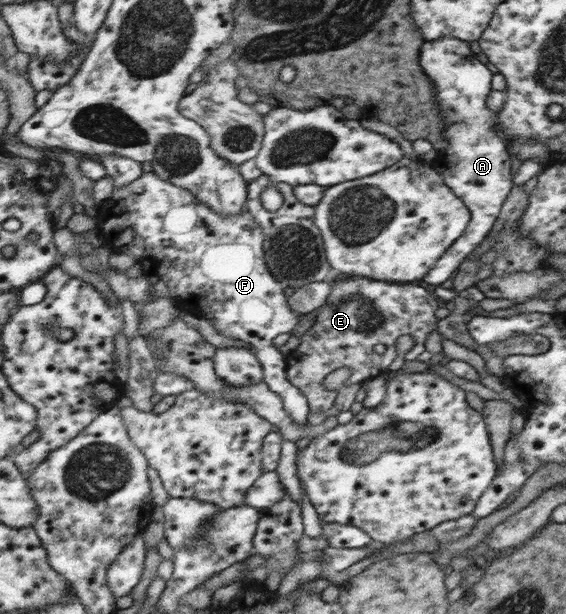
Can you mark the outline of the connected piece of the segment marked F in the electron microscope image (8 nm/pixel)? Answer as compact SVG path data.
M151 171L151 172L149 172L149 173L146 173L146 174L143 174L143 176L141 176L141 178L139 178L139 180L137 180L137 181L135 181L135 182L133 182L133 183L131 183L131 184L129 184L129 186L124 186L124 187L123 187L123 188L117 188L117 189L114 189L114 190L113 190L113 193L112 193L112 194L111 194L111 197L110 197L110 198L108 198L108 199L106 199L106 200L104 200L104 202L103 202L103 203L100 203L100 204L99 204L99 205L98 205L98 206L97 206L97 207L95 207L95 208L93 208L93 210L94 210L94 211L95 211L95 212L96 212L96 214L97 214L97 215L98 215L98 216L99 216L99 218L100 218L100 220L101 220L101 222L100 222L100 223L99 223L99 227L98 227L98 230L99 230L99 234L101 234L101 235L102 235L102 237L103 237L103 242L104 242L104 243L103 243L103 244L104 244L104 245L105 245L105 246L107 246L107 247L109 247L109 248L110 248L110 249L111 249L111 250L112 250L112 252L113 252L113 253L114 253L114 252L125 252L125 253L127 253L127 254L131 254L131 255L132 255L132 256L133 256L133 257L134 257L134 258L135 258L135 260L137 260L137 261L136 261L136 262L139 262L139 263L141 263L141 264L142 264L142 269L143 269L143 272L144 272L144 276L145 276L145 277L147 277L147 278L148 278L148 279L149 279L149 280L150 280L150 281L151 281L151 282L152 282L152 283L153 283L153 284L154 284L154 287L155 287L155 288L156 288L156 290L154 290L154 298L152 298L152 300L146 300L146 302L135 302L135 310L136 310L136 313L137 313L137 315L138 315L138 319L139 319L139 322L140 322L140 321L141 321L141 319L142 319L142 317L143 317L143 316L142 316L142 314L141 314L141 308L143 308L143 305L144 305L144 304L145 304L145 303L147 303L147 302L151 302L151 301L157 301L157 300L160 300L160 298L161 298L161 297L162 297L162 296L165 296L165 297L168 297L168 298L169 298L169 299L171 299L171 300L173 300L173 302L174 302L174 303L175 303L175 305L176 305L176 306L178 306L178 307L179 307L179 308L180 308L180 309L181 309L181 310L188 310L188 311L189 311L189 312L193 312L193 314L196 314L196 315L197 315L197 316L199 316L199 317L201 317L201 318L205 318L205 319L207 319L207 320L208 320L208 321L209 321L209 322L210 322L210 323L211 323L211 324L213 324L213 325L214 325L214 326L215 326L215 328L216 328L216 329L217 329L217 330L218 330L218 331L219 331L219 332L220 332L220 333L223 333L223 334L224 334L224 335L227 335L227 336L228 336L228 337L233 337L233 338L234 338L234 339L241 339L241 340L243 340L243 341L245 341L245 342L246 342L246 343L249 343L249 344L251 344L251 346L252 346L252 349L254 349L254 351L255 351L255 353L256 353L256 355L257 355L257 356L258 356L258 359L259 359L259 360L260 360L260 361L261 361L261 364L262 364L262 365L263 365L263 368L264 368L264 381L265 381L265 382L266 382L266 383L267 383L267 384L268 384L268 385L269 385L269 386L270 386L270 389L271 389L271 390L272 390L272 391L275 391L275 392L276 392L276 393L277 393L277 394L278 394L278 395L279 395L279 396L281 396L281 398L283 398L283 400L284 400L284 407L285 407L285 410L286 410L286 411L287 411L287 412L288 412L288 414L290 414L290 417L291 417L291 418L293 418L293 420L294 420L294 421L295 421L295 422L296 422L296 423L297 423L297 424L308 424L308 423L309 423L309 418L310 418L310 413L311 413L311 410L310 410L310 406L309 406L309 403L308 403L308 400L307 400L307 397L306 397L306 396L305 396L305 395L304 395L304 392L303 392L303 391L302 391L302 390L301 390L301 389L300 389L300 388L299 388L299 387L298 387L298 386L295 386L295 385L294 385L294 384L291 384L291 382L289 382L289 379L288 379L288 378L287 378L287 362L284 362L284 361L283 361L283 357L284 357L284 355L283 355L283 354L281 354L281 352L279 352L279 351L278 351L278 350L277 350L277 348L276 348L276 346L275 346L275 345L274 345L274 340L275 340L275 338L277 338L277 337L278 337L278 336L279 336L279 335L282 335L282 334L285 334L285 333L291 333L291 332L293 332L293 330L295 330L295 328L297 328L297 326L299 326L299 322L301 322L301 320L303 320L303 316L305 316L305 315L301 315L301 314L299 314L299 313L295 313L295 310L293 310L293 309L292 309L292 308L291 308L291 305L290 305L290 302L289 302L289 301L288 301L288 296L287 296L287 295L285 295L285 292L283 292L283 289L284 289L284 287L283 287L283 286L282 286L282 285L281 285L281 284L280 284L280 282L279 282L279 281L278 281L278 279L277 279L277 278L275 278L275 277L274 277L274 275L273 275L273 274L271 274L271 271L270 271L270 270L269 270L269 267L268 267L268 264L267 264L267 261L266 261L266 249L265 249L265 248L266 248L266 246L265 246L265 235L264 235L264 232L263 232L263 227L262 227L262 226L261 226L261 225L260 225L260 224L259 224L259 223L258 223L258 222L257 222L257 221L256 221L256 220L255 220L255 218L253 218L253 215L252 215L252 214L251 214L251 213L249 213L249 212L248 212L248 211L247 211L247 210L245 210L245 211L244 211L244 212L242 212L242 214L234 214L234 216L230 216L230 214L228 214L228 216L225 216L225 215L224 215L224 214L219 214L219 213L218 213L218 212L215 212L215 211L214 211L214 210L213 210L213 209L212 209L212 208L211 208L211 207L210 207L210 206L207 206L207 205L206 205L206 204L203 204L203 203L202 203L202 202L201 202L201 201L200 201L200 200L199 200L199 199L198 199L198 198L197 198L197 197L196 197L196 196L195 196L195 195L194 195L194 194L193 194L193 193L192 193L192 192L191 192L191 191L190 191L190 190L187 190L187 189L186 189L186 188L183 188L183 187L181 187L181 186L175 186L175 185L171 185L171 182L167 182L167 181L165 181L165 180L161 180L161 178L159 178L159 176L157 176L157 174L154 174L154 173L153 173L153 172L152 172L152 171Z

